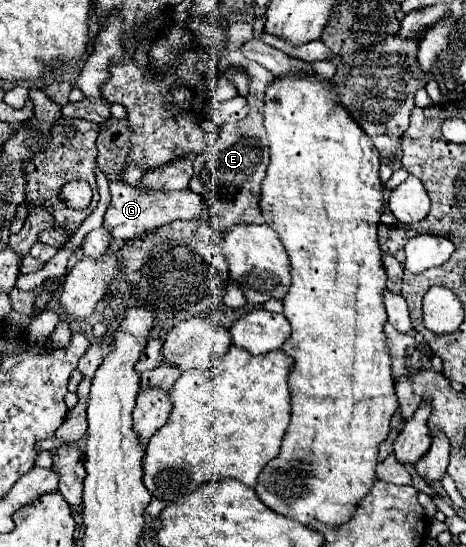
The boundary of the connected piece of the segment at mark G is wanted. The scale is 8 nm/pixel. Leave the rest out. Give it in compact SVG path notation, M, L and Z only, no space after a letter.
M111 182L111 204L105 212L103 228L109 230L111 238L115 242L127 242L143 236L145 230L153 230L159 226L165 226L173 220L197 220L201 214L209 212L207 204L201 196L189 192L189 190L177 190L177 192L143 192L135 186L127 186L123 182Z

